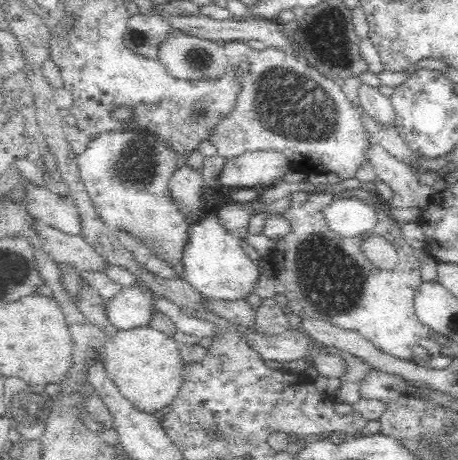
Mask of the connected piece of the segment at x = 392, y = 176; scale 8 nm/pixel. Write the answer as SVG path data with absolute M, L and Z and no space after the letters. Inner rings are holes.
M374 145L368 151L368 161L374 165L376 179L383 181L393 191L389 203L395 207L415 208L425 211L434 200L431 186L421 183L419 177L407 168L407 164L398 162L383 147Z

